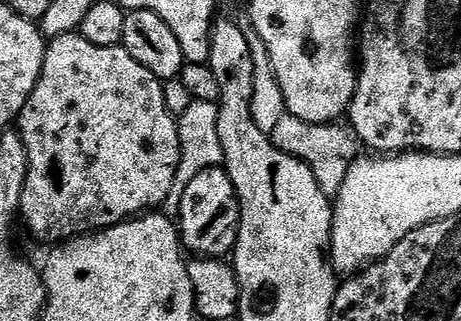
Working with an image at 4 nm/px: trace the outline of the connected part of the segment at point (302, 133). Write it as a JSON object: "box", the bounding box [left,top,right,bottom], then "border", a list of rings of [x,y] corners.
{"box":[270,114,360,197],"border":[[[285,114],[270,134],[272,144],[275,145],[276,148],[281,149],[287,155],[302,160],[308,165],[314,173],[315,180],[322,185],[322,191],[330,197],[334,197],[337,192],[340,191],[342,182],[345,180],[350,165],[352,162],[356,161],[360,153],[358,152],[358,149],[360,150],[359,144],[352,133],[347,128],[342,129],[338,126],[340,125],[336,123],[306,122],[302,121],[301,118]]]}

